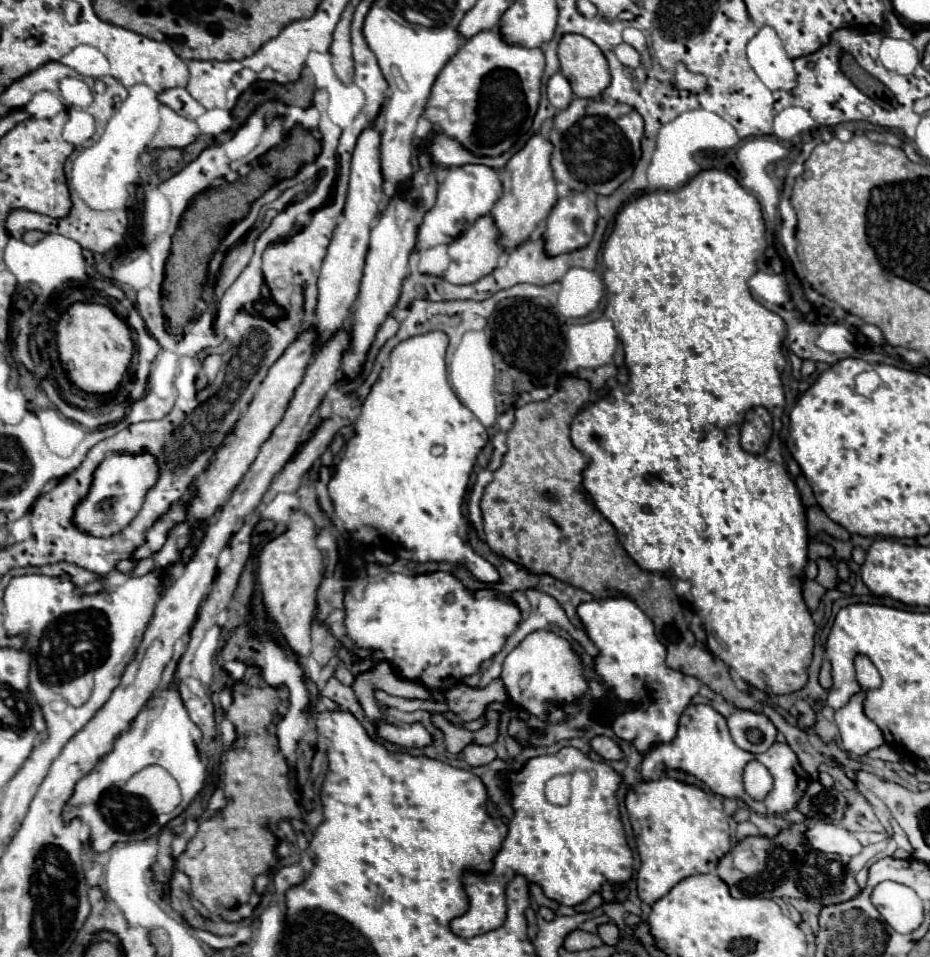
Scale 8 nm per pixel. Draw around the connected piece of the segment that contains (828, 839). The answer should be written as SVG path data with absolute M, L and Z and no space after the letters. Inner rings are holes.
M810 823L806 827L806 845L824 853L836 855L858 855L862 851L860 841L846 829L834 823Z

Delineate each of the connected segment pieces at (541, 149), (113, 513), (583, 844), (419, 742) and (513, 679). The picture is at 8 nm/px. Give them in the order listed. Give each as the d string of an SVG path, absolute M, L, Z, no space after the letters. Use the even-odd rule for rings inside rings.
M532 135L524 145L524 149L518 151L500 173L504 193L496 201L490 217L498 229L498 243L504 249L512 249L528 241L532 231L538 227L538 223L542 223L548 217L554 203L558 201L556 181L550 167L550 155L552 145L542 135Z
M150 453L108 455L94 473L94 481L88 497L82 499L82 503L76 507L76 513L74 513L76 527L96 537L110 537L118 533L138 515L138 511L142 509L144 497L148 489L156 485L156 479L158 479L158 469L156 469L154 455Z
M564 747L564 749L560 749L560 753L530 759L520 773L508 773L508 779L510 779L508 789L512 793L514 819L508 823L508 834L500 851L494 857L494 865L492 865L490 873L466 871L462 875L464 891L468 895L468 911L450 921L450 931L454 935L476 937L476 935L488 933L488 931L502 926L507 911L504 889L514 879L514 875L523 875L532 883L540 885L546 897L550 897L562 905L578 905L578 903L586 901L592 893L600 891L602 883L612 881L616 887L620 887L622 883L626 883L632 877L634 859L632 859L632 851L628 849L628 843L624 837L624 829L622 829L622 823L618 817L620 813L616 811L616 792L623 778L607 764L606 761L588 759L582 751L578 751L574 747ZM556 775L572 777L570 803L564 807L552 805L544 797L546 781Z
M382 723L378 727L378 735L390 743L400 745L400 747L424 747L424 745L432 743L432 737L428 735L428 731L420 723L406 725L406 727Z
M552 631L530 633L502 665L502 683L508 697L528 713L538 715L542 721L564 721L566 715L560 707L552 707L552 701L576 701L588 687L580 669L580 659L570 649L568 641L554 635Z

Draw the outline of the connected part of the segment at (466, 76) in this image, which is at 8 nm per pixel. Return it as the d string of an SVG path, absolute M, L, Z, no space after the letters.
M482 31L468 39L444 65L432 85L424 119L456 139L476 157L498 157L506 153L520 135L530 131L540 103L540 81L544 73L542 49L526 49L502 41L498 31Z

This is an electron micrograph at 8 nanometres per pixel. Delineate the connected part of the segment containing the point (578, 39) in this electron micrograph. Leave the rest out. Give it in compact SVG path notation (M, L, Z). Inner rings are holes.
M564 35L558 45L560 71L578 97L600 97L610 85L608 61L600 49L582 35Z

